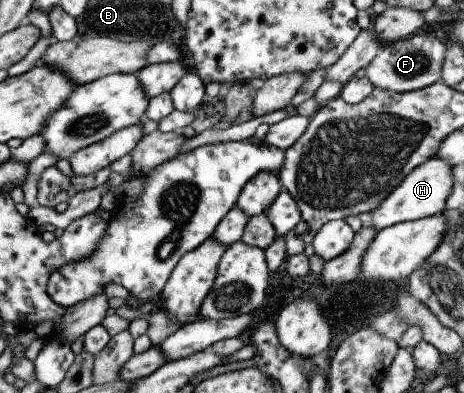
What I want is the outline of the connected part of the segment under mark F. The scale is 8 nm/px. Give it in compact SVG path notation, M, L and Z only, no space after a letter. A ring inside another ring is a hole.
M421 34L405 37L394 43L381 44L369 65L365 67L365 77L374 88L395 93L413 92L440 80L441 63L445 47L438 34Z

